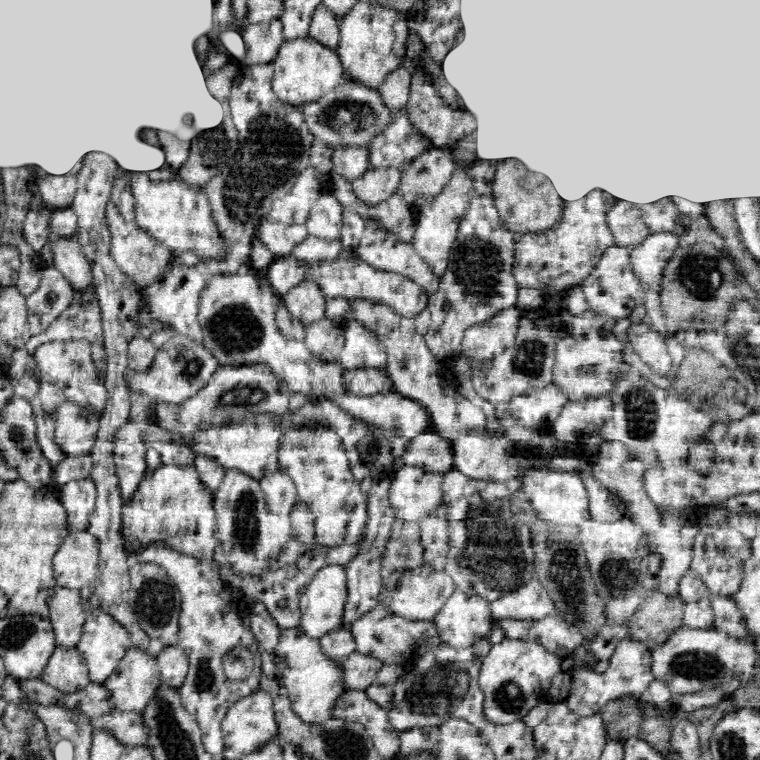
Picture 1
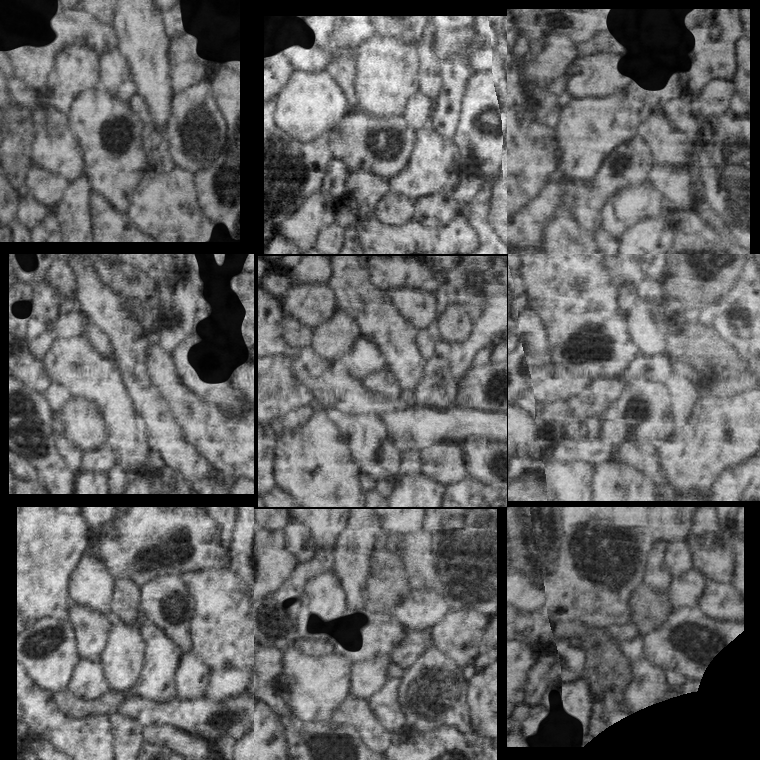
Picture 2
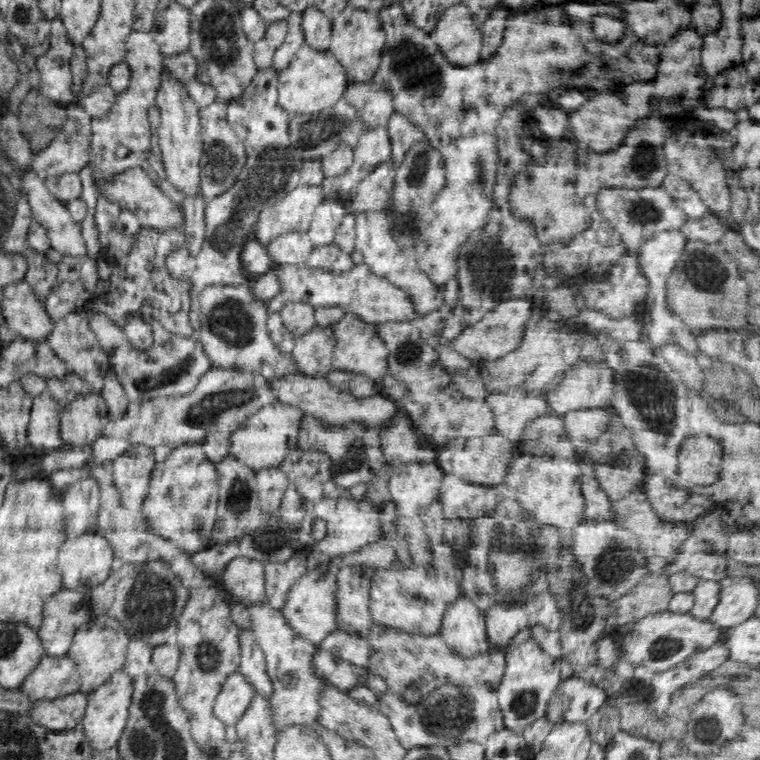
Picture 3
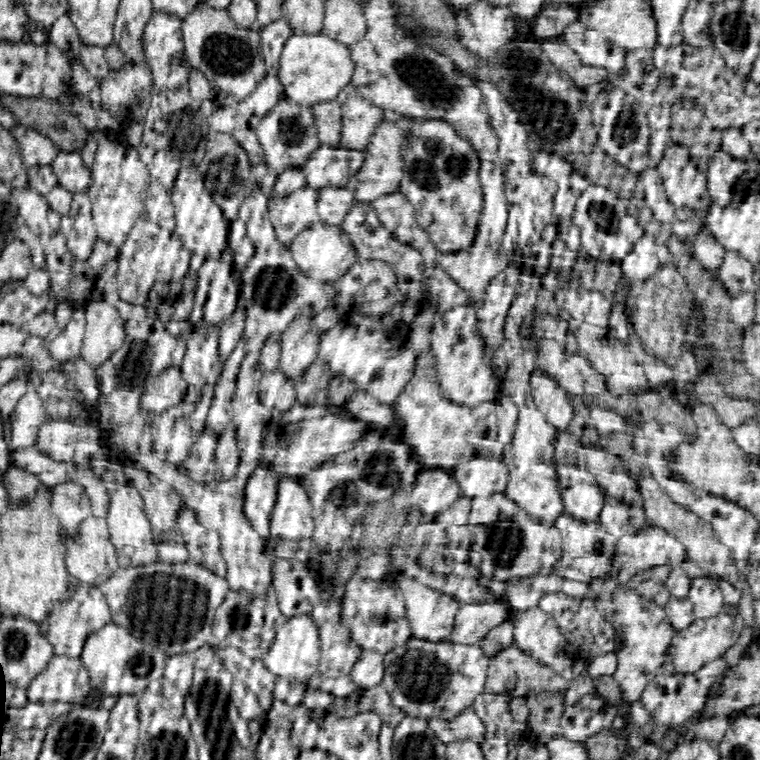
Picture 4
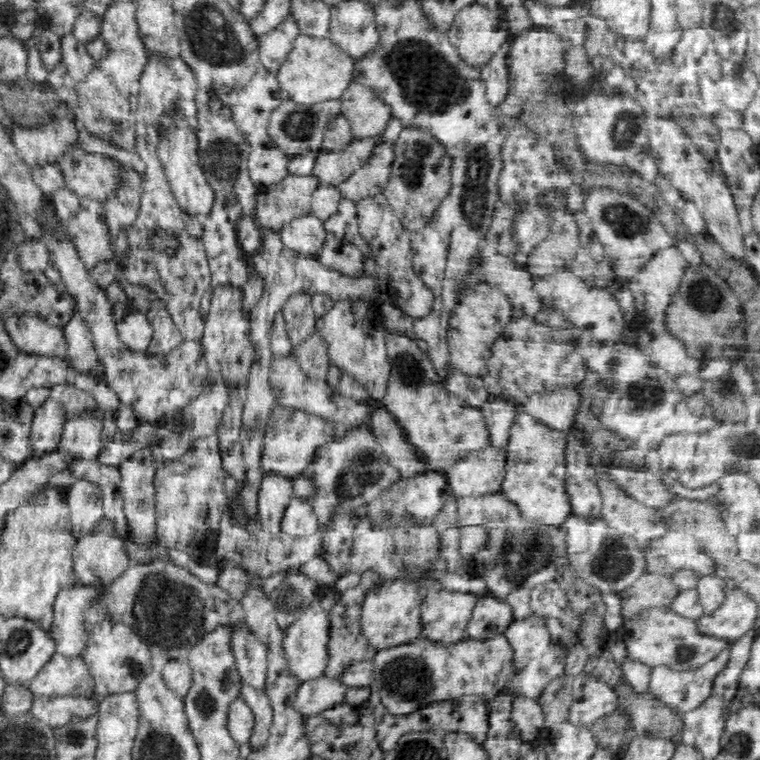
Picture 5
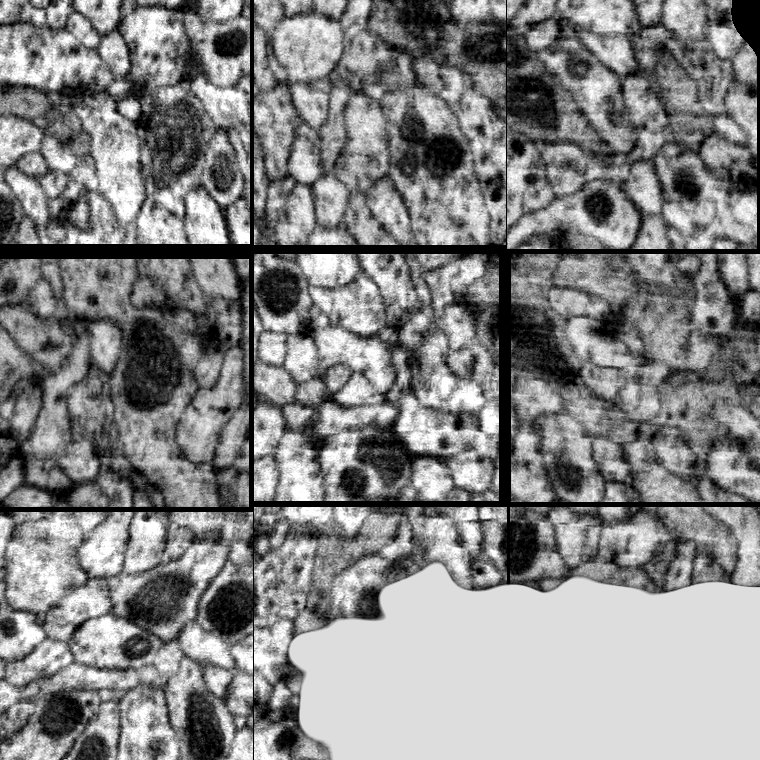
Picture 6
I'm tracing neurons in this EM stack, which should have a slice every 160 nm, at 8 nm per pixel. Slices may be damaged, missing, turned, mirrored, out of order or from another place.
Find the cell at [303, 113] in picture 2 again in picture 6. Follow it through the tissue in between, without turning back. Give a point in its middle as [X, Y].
[309, 45]

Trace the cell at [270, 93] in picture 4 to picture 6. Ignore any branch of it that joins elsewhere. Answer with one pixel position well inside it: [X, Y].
[222, 107]

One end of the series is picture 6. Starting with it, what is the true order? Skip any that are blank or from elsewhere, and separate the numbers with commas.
6, 4, 5, 3, 1, 2

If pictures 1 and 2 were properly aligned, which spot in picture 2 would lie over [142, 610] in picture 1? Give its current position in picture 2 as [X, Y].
[160, 622]

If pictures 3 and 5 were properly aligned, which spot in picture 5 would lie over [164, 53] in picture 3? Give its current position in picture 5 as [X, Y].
[148, 31]

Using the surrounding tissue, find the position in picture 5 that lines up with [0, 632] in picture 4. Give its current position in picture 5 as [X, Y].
[3, 631]

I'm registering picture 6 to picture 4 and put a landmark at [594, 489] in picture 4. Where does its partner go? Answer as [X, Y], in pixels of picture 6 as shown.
[598, 475]

